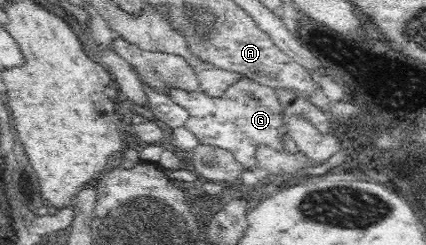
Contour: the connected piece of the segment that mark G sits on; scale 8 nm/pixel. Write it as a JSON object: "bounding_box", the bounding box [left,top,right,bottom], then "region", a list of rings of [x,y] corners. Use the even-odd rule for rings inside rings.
{"bounding_box":[168,76,288,170],"region":[[[242,76],[239,81],[223,90],[223,94],[208,95],[200,89],[171,89],[168,96],[188,111],[189,119],[184,127],[195,134],[201,144],[214,144],[232,152],[240,167],[252,170],[255,168],[252,164],[252,147],[255,142],[263,142],[273,147],[284,146],[282,136],[288,130],[281,117],[284,109],[277,100],[275,91],[271,86]],[[249,94],[254,94],[254,97],[248,96]]]}

